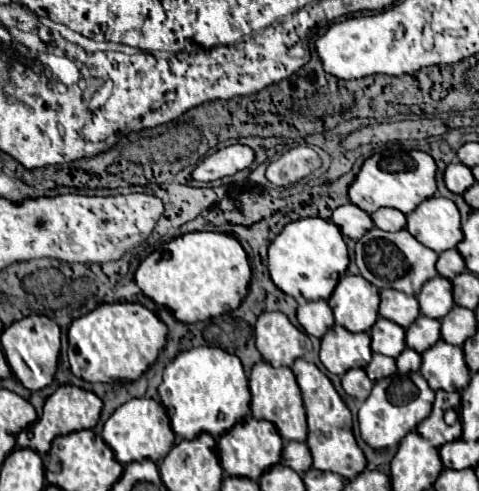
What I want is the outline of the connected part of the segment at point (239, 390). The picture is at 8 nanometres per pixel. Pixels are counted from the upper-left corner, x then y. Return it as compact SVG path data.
M195 347L179 353L165 367L159 395L171 419L171 429L181 439L195 439L201 433L221 437L227 429L231 429L231 425L239 423L247 415L251 401L239 357L217 347Z

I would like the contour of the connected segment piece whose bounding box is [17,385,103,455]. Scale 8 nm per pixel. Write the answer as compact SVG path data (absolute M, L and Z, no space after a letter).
M61 385L43 405L43 413L39 417L37 423L29 425L25 431L19 433L17 437L17 443L21 447L27 447L27 449L33 449L37 451L39 455L45 455L49 451L49 445L55 437L59 435L67 435L67 433L73 433L73 431L81 431L81 429L93 429L99 421L99 413L101 413L101 399L91 393L91 391L85 391L85 389L79 389L79 387L73 387L73 385Z

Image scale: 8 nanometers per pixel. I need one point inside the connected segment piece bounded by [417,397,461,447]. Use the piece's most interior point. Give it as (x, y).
(434, 429)

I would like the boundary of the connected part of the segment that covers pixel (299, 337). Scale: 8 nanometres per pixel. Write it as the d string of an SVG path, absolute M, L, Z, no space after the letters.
M261 313L255 325L257 349L273 367L289 367L311 349L309 337L283 313Z

